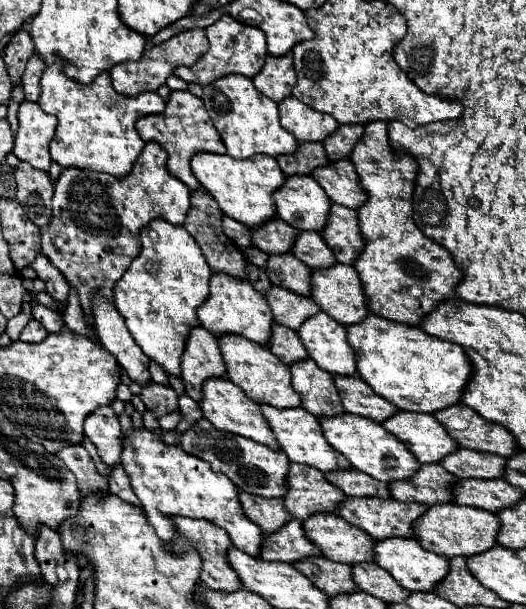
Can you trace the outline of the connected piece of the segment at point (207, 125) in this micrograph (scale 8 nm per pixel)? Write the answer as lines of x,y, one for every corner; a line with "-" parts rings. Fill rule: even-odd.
184,90
184,92
170,92
168,102
166,102
166,110
162,114
156,116
146,116
140,118
136,122
136,130
142,136
144,142
154,140
160,146
164,146
164,150
168,152
168,170
172,176
176,176
178,180
182,180
190,190
200,188
200,182
192,176
190,170
190,158
196,152
216,152
216,154
226,154
224,150
224,142
220,142
220,136
216,134
216,128
210,120
208,110
204,108
202,100
198,96
194,96
192,92

